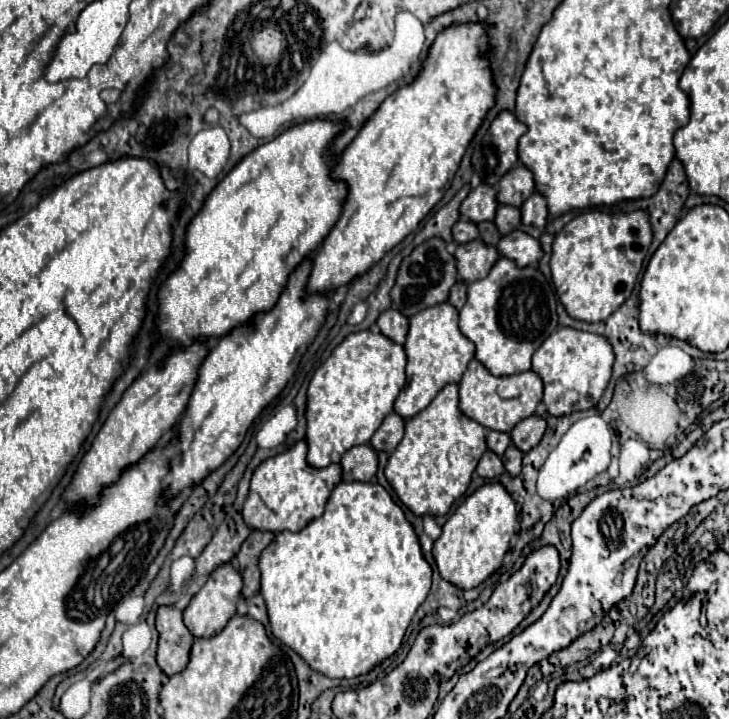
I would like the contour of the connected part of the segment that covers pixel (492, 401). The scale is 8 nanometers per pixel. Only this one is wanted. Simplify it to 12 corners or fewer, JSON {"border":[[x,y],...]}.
{"border":[[471,360],[459,408],[481,426],[511,432],[543,398],[533,370],[493,376]]}

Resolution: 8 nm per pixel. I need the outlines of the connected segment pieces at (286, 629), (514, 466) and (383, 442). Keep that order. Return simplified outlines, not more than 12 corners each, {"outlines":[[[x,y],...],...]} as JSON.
{"outlines":[[[379,482],[259,558],[273,634],[355,678],[393,656],[433,568]],[[511,444],[503,454],[505,470],[511,476],[521,472],[523,452]],[[397,412],[383,420],[369,444],[391,452],[405,434],[405,420]]]}

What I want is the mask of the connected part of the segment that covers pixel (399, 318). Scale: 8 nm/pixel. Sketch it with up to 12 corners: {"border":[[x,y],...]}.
{"border":[[385,310],[377,320],[379,330],[397,344],[407,338],[409,318]]}

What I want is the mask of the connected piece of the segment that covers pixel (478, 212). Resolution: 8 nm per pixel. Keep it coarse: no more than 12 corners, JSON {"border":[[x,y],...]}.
{"border":[[481,184],[461,204],[471,222],[493,220],[497,188]]}

